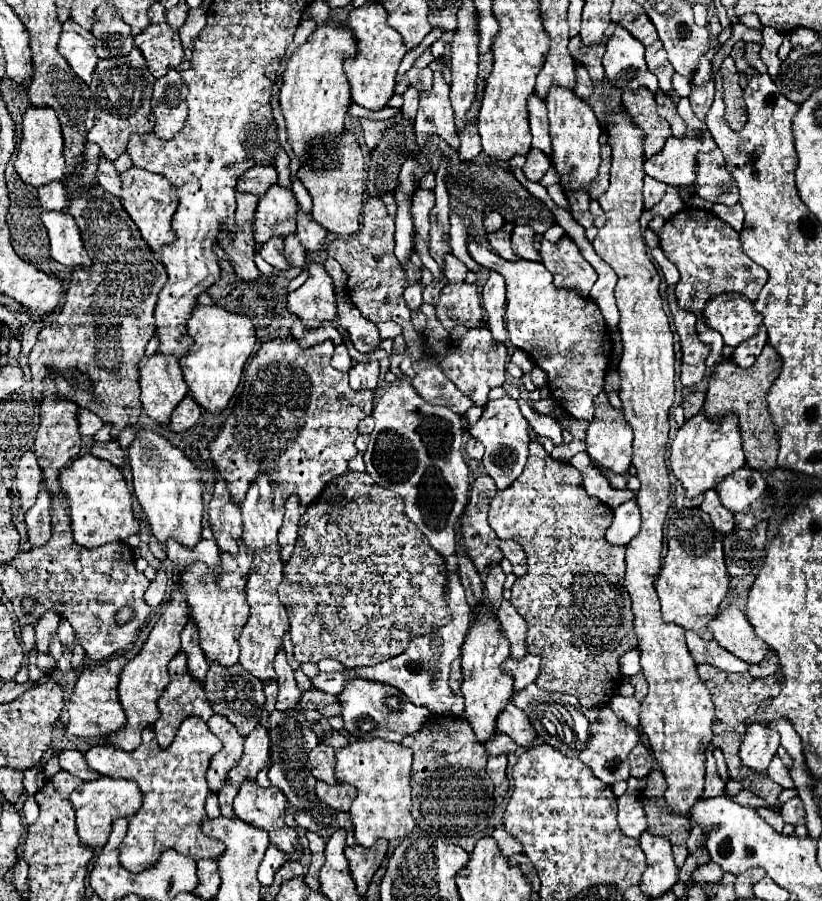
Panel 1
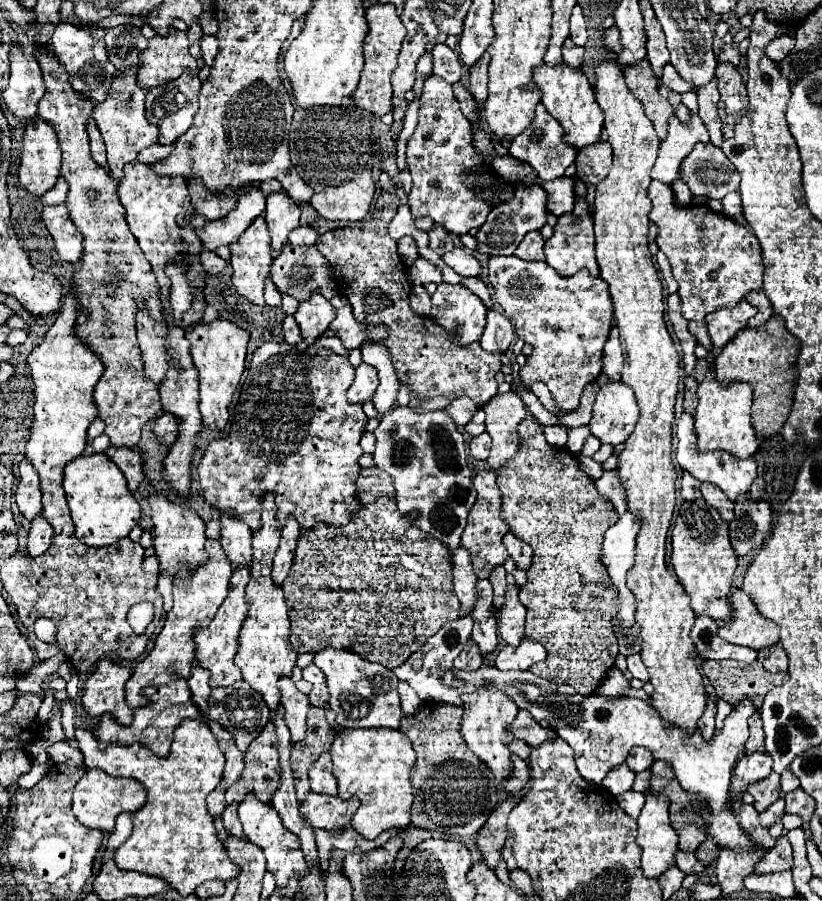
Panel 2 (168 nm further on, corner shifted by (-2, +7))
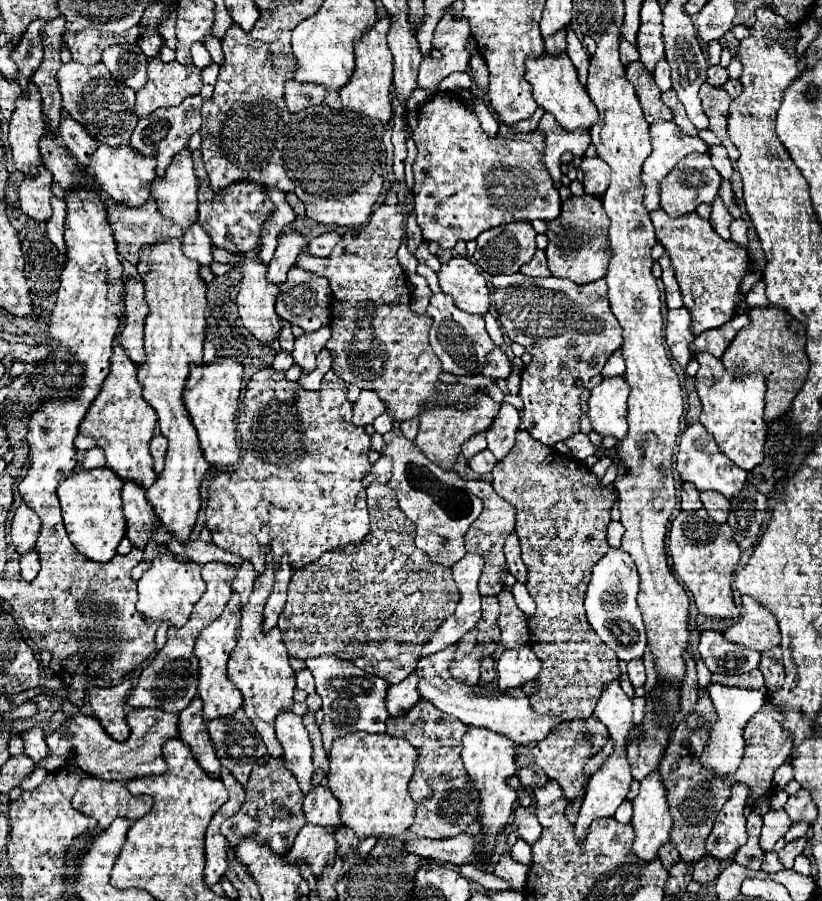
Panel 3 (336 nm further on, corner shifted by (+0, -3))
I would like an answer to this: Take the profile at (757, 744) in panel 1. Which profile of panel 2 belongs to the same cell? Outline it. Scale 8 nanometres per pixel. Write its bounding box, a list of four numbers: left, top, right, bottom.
[730,751,772,803]

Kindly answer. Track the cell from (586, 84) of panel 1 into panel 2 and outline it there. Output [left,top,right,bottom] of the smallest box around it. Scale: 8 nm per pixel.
[564,39,584,69]

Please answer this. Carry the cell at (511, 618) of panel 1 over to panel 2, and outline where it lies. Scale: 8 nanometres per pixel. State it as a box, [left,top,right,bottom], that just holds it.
[498,587,526,647]

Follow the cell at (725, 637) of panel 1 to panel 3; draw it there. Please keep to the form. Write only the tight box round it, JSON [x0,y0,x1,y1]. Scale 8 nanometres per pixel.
[724,595,780,651]

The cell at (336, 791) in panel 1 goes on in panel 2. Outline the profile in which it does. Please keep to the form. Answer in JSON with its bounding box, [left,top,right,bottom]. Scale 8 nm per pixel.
[300,791,360,831]

